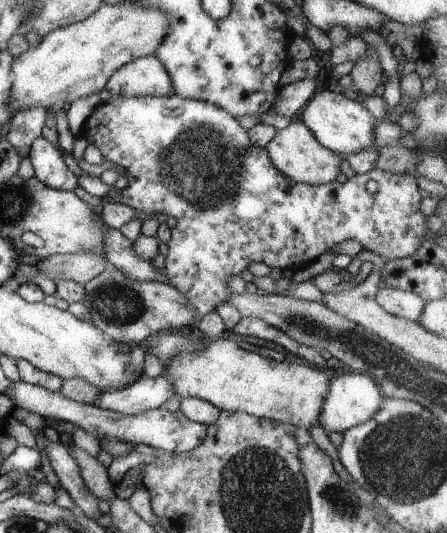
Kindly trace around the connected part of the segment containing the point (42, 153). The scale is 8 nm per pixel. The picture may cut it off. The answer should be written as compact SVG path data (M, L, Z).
M42 135L31 144L29 158L34 168L34 177L42 184L68 192L74 192L78 186L78 177L66 166L60 148Z

